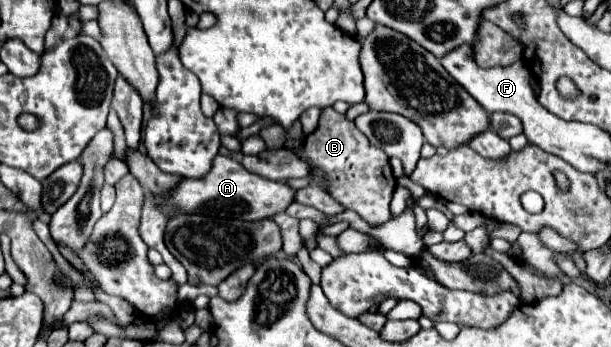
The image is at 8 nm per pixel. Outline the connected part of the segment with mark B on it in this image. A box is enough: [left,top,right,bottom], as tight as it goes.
[291,106,397,228]

